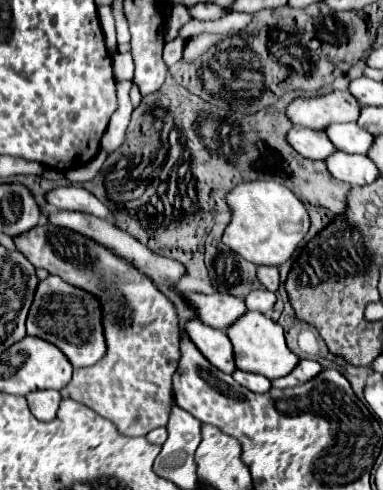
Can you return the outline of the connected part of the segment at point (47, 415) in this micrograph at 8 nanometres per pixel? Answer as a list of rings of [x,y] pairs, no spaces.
[[[36,390],[36,392],[30,392],[26,398],[28,398],[30,412],[40,420],[52,420],[62,400],[58,390]]]

